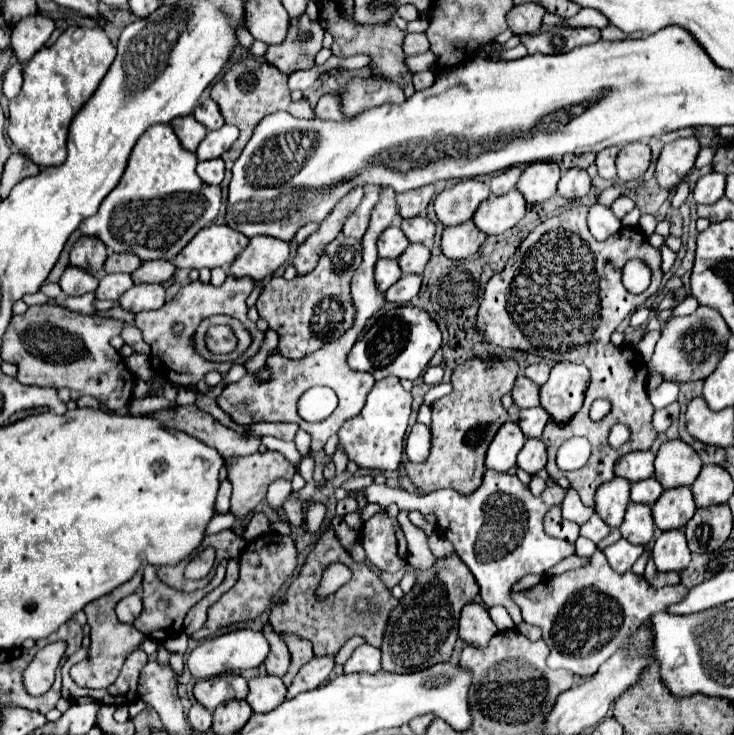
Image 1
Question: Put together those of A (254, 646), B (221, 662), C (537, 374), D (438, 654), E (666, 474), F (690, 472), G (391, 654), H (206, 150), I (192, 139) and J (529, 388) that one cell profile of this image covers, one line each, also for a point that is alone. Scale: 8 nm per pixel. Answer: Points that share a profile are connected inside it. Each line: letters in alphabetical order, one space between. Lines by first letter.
A B
C
D G
E F
H
I
J

